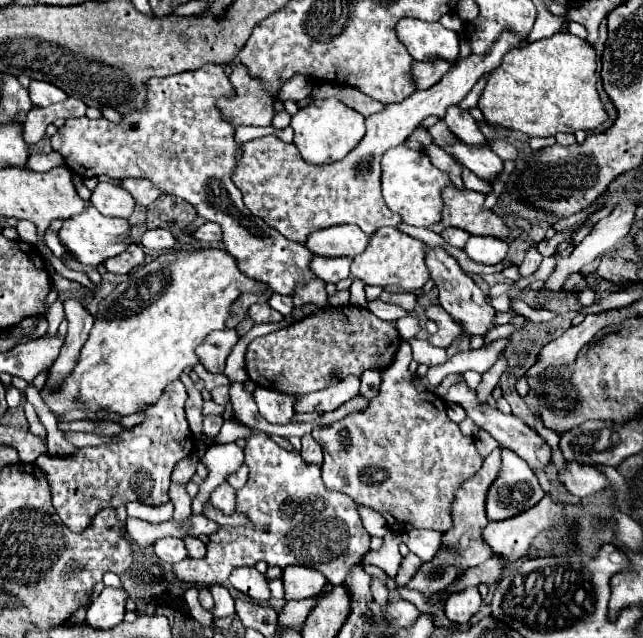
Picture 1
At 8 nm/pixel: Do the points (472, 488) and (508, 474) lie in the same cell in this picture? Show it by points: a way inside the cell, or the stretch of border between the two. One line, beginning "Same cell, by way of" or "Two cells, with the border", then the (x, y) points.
Two cells, with the border (490, 522), (487, 519), (487, 514), (484, 514), (484, 500), (487, 497), (488, 488), (498, 475), (502, 448)

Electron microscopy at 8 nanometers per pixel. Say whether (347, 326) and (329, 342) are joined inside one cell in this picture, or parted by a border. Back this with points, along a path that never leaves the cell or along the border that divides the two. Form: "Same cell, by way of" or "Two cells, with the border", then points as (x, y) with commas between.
Same cell, by way of (329, 319)

